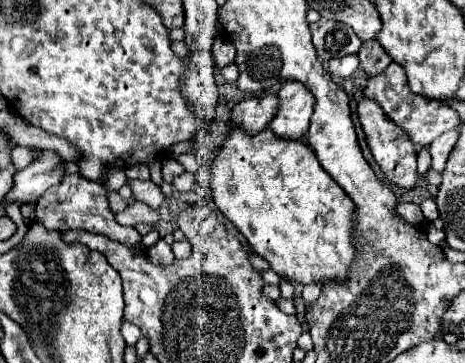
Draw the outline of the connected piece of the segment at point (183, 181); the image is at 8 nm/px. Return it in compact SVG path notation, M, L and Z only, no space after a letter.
M185 171L183 175L179 175L179 177L173 181L173 185L175 185L177 191L191 191L193 185L195 185L195 175L189 173L189 171Z

